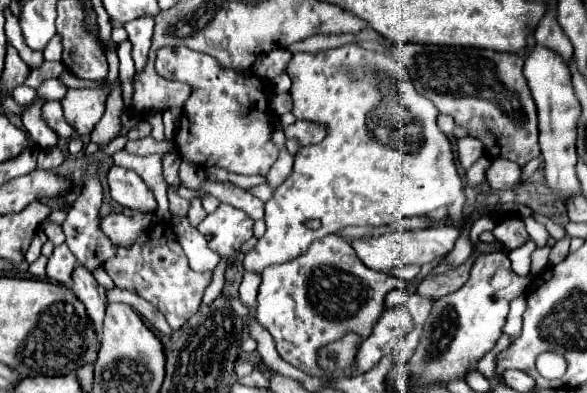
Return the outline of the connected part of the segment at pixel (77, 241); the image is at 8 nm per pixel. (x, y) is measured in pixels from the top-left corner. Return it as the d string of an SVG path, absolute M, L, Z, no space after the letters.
M90 161L86 173L84 173L84 187L80 197L74 201L72 209L68 211L66 221L62 223L64 235L66 235L66 245L68 249L76 255L78 263L82 263L84 267L88 267L88 271L96 271L98 267L104 267L104 263L112 257L116 257L116 249L112 245L112 241L108 239L108 235L104 235L104 231L100 231L100 217L98 217L98 209L102 203L102 183L98 177L98 167L100 161Z

